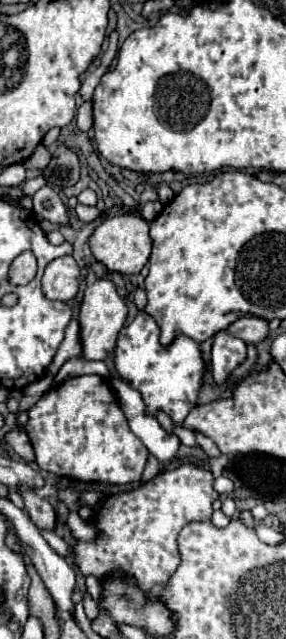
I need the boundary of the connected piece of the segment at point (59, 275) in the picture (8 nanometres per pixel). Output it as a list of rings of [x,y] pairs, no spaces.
[[[72,255],[58,257],[48,263],[42,277],[42,291],[50,301],[72,301],[82,281],[80,267]]]

